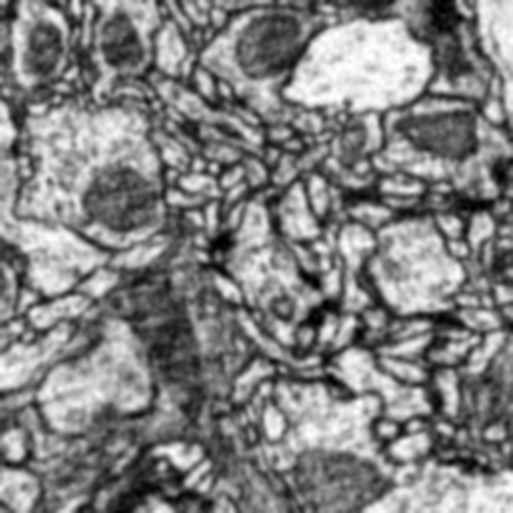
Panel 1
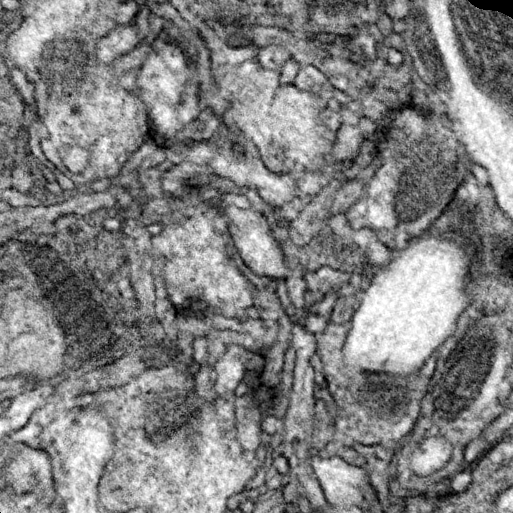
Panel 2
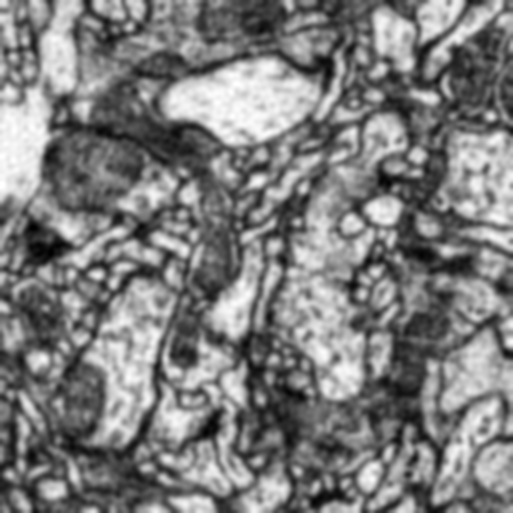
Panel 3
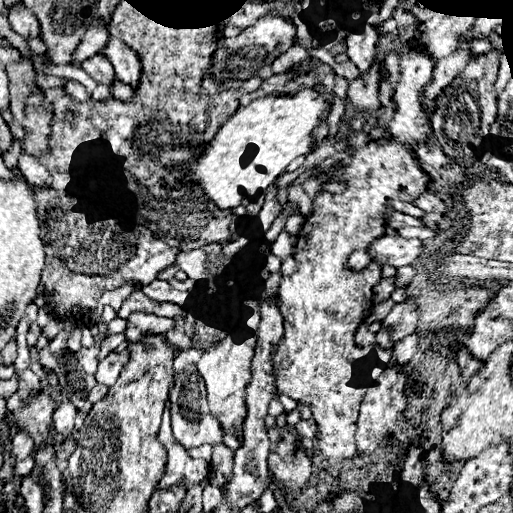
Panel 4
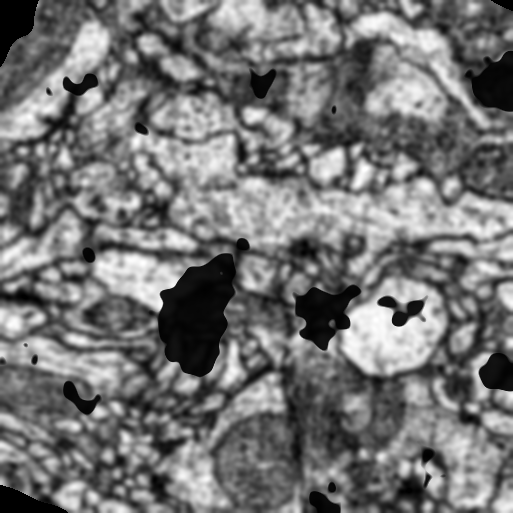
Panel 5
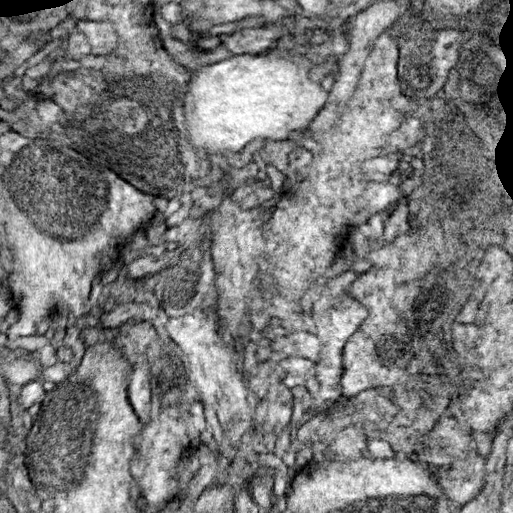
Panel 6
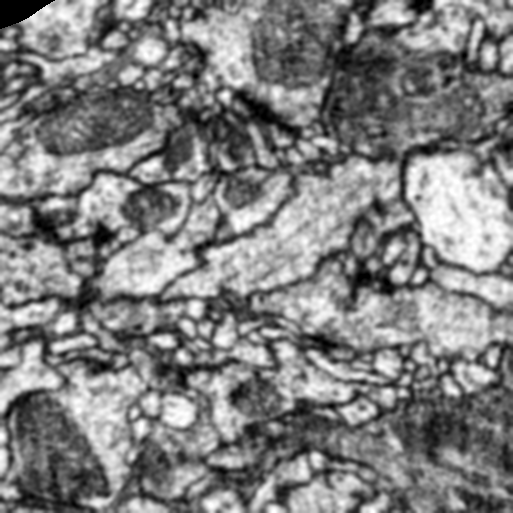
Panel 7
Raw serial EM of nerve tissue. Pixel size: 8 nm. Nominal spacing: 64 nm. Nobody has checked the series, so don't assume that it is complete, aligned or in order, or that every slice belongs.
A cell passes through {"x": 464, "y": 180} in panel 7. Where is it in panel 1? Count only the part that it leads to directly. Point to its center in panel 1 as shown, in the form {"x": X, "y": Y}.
{"x": 364, "y": 65}

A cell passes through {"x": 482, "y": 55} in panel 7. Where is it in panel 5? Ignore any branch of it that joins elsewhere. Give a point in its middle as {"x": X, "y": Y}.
{"x": 404, "y": 466}

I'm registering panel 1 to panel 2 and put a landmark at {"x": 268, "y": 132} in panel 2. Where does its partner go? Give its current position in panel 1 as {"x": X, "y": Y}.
{"x": 404, "y": 286}

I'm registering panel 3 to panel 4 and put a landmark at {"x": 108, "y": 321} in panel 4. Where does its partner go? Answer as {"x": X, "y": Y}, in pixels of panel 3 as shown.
{"x": 92, "y": 267}

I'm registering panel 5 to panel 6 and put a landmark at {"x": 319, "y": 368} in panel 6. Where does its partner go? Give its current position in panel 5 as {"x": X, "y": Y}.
{"x": 160, "y": 153}

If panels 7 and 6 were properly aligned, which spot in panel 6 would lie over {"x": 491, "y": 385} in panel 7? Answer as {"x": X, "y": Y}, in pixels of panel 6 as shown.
{"x": 431, "y": 108}

